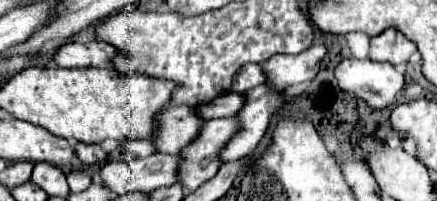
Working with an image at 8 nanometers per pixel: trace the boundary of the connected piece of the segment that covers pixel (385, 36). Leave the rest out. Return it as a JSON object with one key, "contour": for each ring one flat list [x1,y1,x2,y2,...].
{"contour":[[386,29,384,33,370,39,370,59,388,61,392,65,402,65,416,51,416,45,410,43,398,29]]}

